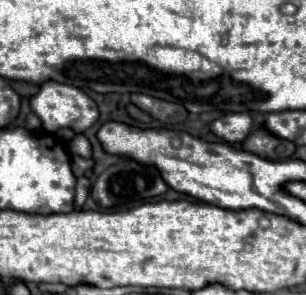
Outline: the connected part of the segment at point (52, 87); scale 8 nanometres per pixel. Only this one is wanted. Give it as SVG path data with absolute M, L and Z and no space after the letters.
M45 81L37 95L29 99L29 105L47 131L71 127L75 133L83 133L99 117L97 105L91 97L73 85L57 81Z

